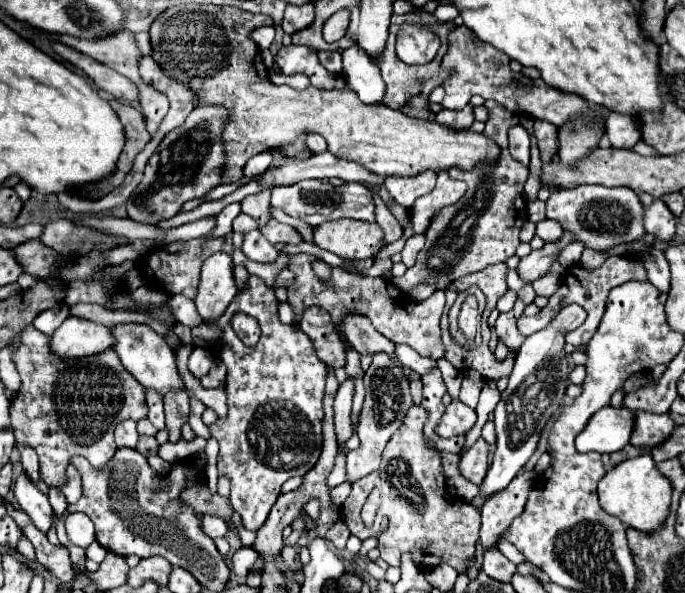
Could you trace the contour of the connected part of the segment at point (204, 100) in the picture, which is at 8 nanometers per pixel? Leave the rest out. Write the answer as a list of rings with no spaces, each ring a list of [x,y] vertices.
[[[187,3],[183,7],[169,7],[165,9],[151,25],[151,49],[155,61],[161,65],[161,69],[173,77],[175,81],[187,85],[195,93],[195,107],[207,107],[217,105],[227,109],[227,119],[223,125],[223,153],[225,153],[225,165],[221,173],[221,185],[235,183],[241,179],[245,163],[261,153],[267,147],[273,145],[291,145],[297,137],[319,133],[327,141],[329,151],[335,157],[353,161],[357,165],[363,165],[367,171],[375,175],[415,175],[423,169],[471,169],[475,163],[481,161],[495,161],[499,155],[499,149],[493,141],[487,141],[481,133],[467,131],[453,131],[447,129],[435,121],[423,121],[407,117],[399,111],[389,109],[387,105],[365,105],[359,95],[353,89],[333,89],[323,91],[315,87],[307,87],[303,91],[297,91],[289,85],[273,85],[267,77],[267,69],[261,59],[261,51],[255,45],[251,33],[263,25],[273,25],[271,17],[267,15],[255,15],[247,13],[235,7],[217,7],[217,5],[201,5],[201,3]]]

